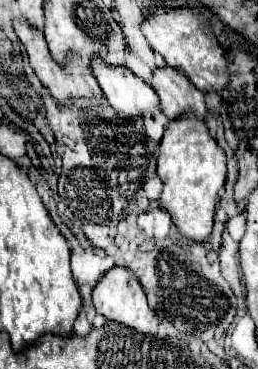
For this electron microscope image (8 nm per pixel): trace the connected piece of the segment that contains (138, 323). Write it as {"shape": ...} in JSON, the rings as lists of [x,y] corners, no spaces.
{"shape":[[[116,267],[114,271],[108,271],[100,279],[100,283],[94,287],[92,301],[94,301],[96,311],[100,315],[104,315],[108,321],[116,321],[116,323],[120,323],[124,327],[132,327],[134,331],[140,331],[144,335],[152,335],[158,329],[158,317],[156,317],[154,311],[150,311],[150,305],[146,301],[146,295],[142,291],[142,285],[124,267]]]}

